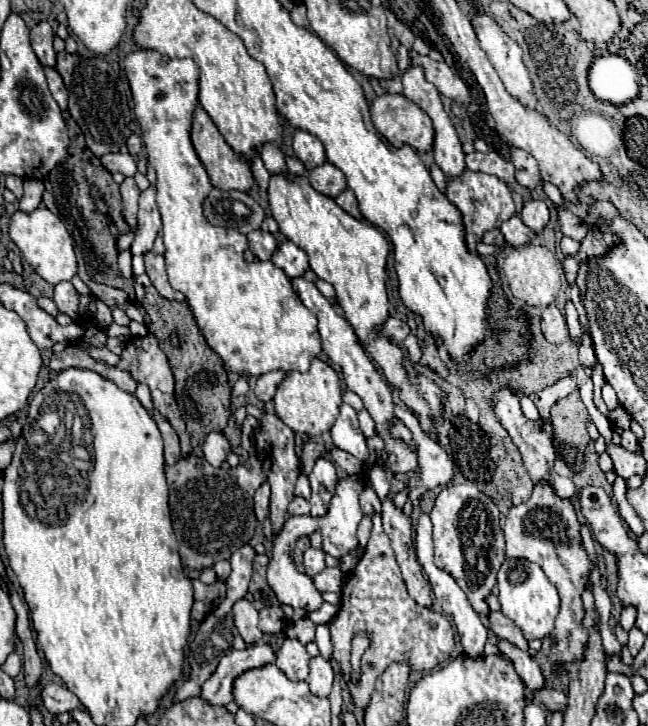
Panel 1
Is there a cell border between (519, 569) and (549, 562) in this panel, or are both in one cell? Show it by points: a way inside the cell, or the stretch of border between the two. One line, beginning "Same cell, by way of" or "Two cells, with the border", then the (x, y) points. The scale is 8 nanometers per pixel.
Two cells, with the border (507, 557), (529, 560), (534, 562), (534, 564), (538, 564), (550, 579), (550, 582), (556, 586), (560, 597), (560, 609), (552, 635)

